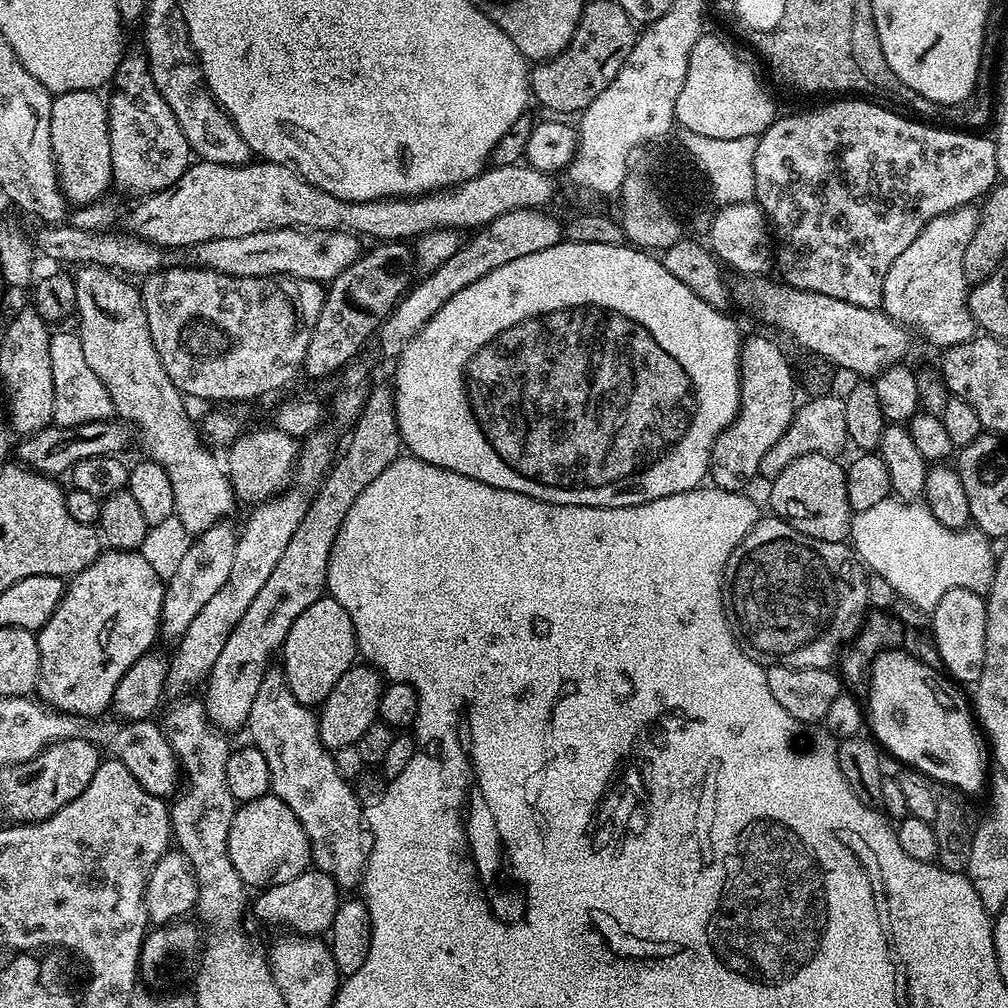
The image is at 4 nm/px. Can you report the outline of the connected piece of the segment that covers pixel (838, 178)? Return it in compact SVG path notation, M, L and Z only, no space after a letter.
M836 98L833 104L824 104L821 108L812 108L809 112L796 112L793 116L777 115L772 125L760 133L754 150L754 190L755 203L759 204L768 218L771 231L778 243L774 248L774 264L780 268L779 279L791 288L801 288L807 292L830 294L830 298L842 298L842 302L854 302L854 306L880 308L882 305L882 286L886 282L886 274L890 266L894 266L894 258L922 234L922 230L934 218L956 208L963 208L979 201L981 197L992 191L998 180L996 170L995 139L984 137L984 134L973 134L968 130L953 130L943 126L933 126L919 119L907 120L880 102L868 98Z

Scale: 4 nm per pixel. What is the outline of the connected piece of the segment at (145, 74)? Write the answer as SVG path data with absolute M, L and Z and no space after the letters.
M143 54L125 55L110 81L111 88L112 97L109 95L106 103L112 184L135 198L150 196L176 184L188 169L190 149L178 118L174 118L170 106L166 106L166 98L158 94L158 86L150 78L147 58Z

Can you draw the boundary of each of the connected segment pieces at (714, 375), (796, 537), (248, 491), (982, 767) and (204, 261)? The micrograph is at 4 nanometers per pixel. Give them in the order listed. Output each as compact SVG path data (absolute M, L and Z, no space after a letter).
M561 242L542 250L538 254L526 254L526 258L514 258L514 262L506 262L506 266L498 266L498 270L490 270L478 282L470 282L454 298L450 298L422 326L422 330L415 336L403 352L400 353L396 364L396 382L394 381L394 391L396 399L397 426L400 431L400 438L403 447L411 455L420 460L430 462L434 466L442 466L446 470L454 470L466 478L474 478L478 482L486 482L486 486L498 486L502 490L514 490L518 494L526 494L530 498L545 500L551 504L565 504L566 506L594 506L595 508L621 508L622 506L638 506L646 502L654 502L658 498L670 498L670 494L682 494L691 488L701 487L705 483L712 467L712 451L714 444L720 434L728 429L730 422L740 409L740 345L742 335L740 328L731 320L728 312L719 312L714 310L714 306L706 306L694 290L689 290L683 282L678 282L670 270L666 270L663 259L654 257L647 251L641 250L635 246L629 246L627 243L611 244L610 246L594 246L593 244L569 244Z
M768 514L756 521L750 534L746 534L746 538L742 538L740 545L730 554L728 565L724 568L724 611L728 613L728 619L744 651L750 658L757 660L759 664L771 666L777 662L783 662L792 668L831 669L841 655L842 646L847 645L860 631L860 625L864 623L865 613L869 611L868 580L864 577L864 572L866 573L865 565L847 543L835 544L834 542L822 542L818 538L810 538L806 534L794 530L794 526L781 520L779 516Z
M268 426L257 432L245 431L228 445L226 455L226 471L232 488L236 491L237 501L241 505L255 506L279 496L293 483L298 440L274 426Z
M904 651L880 652L872 663L872 673L868 679L872 685L866 697L866 724L869 729L872 727L871 735L887 755L889 752L897 756L904 766L919 772L929 781L955 788L961 794L983 793L990 776L990 752L978 731L969 701L968 704L964 701L963 694L956 689L959 687L939 667L931 668Z
M271 228L246 238L218 238L190 249L197 265L227 276L271 276L330 282L362 255L361 237L351 232L318 232L307 228Z

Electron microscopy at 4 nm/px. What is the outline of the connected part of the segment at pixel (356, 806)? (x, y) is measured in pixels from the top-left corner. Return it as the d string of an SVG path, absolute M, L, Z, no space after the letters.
M269 670L262 678L262 686L258 686L258 694L254 694L254 702L250 702L250 714L246 732L252 735L251 743L262 750L262 758L266 758L266 766L270 766L270 792L290 810L294 810L294 818L302 822L302 830L306 830L306 838L310 842L312 864L330 878L342 890L348 890L361 883L368 865L368 855L372 849L372 834L366 827L366 812L360 808L360 800L356 797L353 785L342 774L338 774L335 755L324 747L320 737L320 722L317 713L309 705L298 702L286 682L283 671Z

